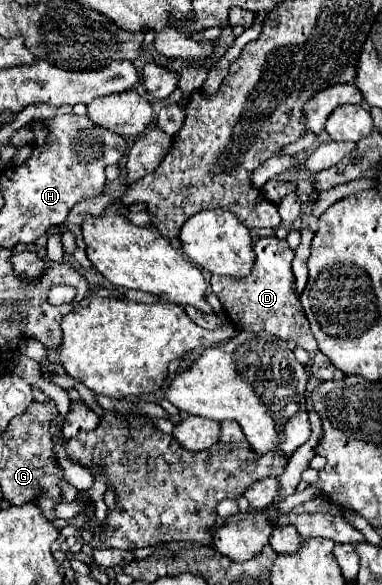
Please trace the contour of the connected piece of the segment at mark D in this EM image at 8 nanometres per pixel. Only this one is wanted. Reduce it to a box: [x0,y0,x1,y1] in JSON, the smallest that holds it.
[210,237,318,357]

